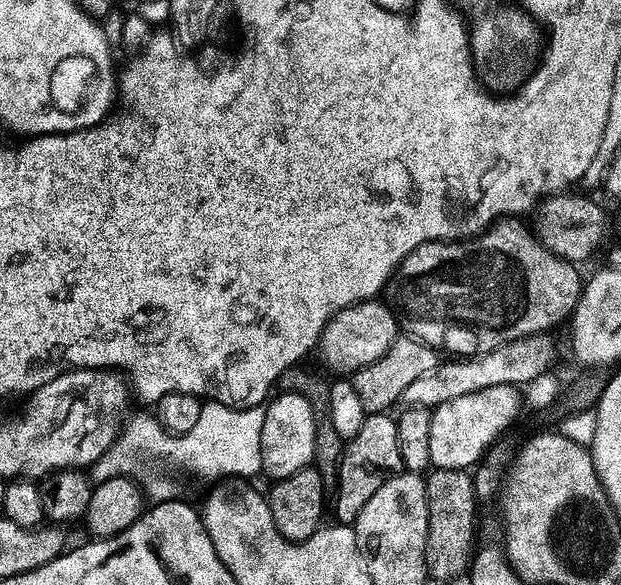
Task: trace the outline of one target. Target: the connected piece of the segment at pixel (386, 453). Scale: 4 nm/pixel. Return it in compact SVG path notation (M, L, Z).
M388 414L369 415L367 419L365 419L363 430L361 430L360 433L358 433L356 437L351 440L347 447L345 447L348 449L346 449L344 452L344 465L342 465L341 468L339 466L338 468L338 474L340 470L340 493L338 493L336 496L336 516L338 519L340 519L337 521L339 521L341 525L344 526L355 525L356 519L360 517L360 515L362 514L362 510L366 506L366 502L370 502L370 498L374 498L374 494L378 494L378 490L380 489L382 483L382 475L380 476L380 468L388 468L391 466L391 464L394 464L394 466L400 464L400 447L398 446L398 423L395 419L391 420L390 417L392 416Z

